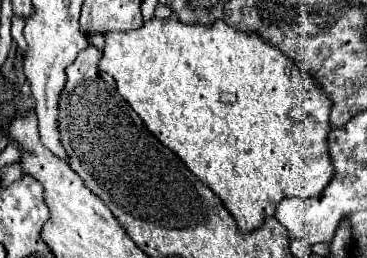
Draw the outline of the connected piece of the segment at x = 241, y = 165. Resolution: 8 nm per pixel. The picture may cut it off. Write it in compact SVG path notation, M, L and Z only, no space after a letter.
M152 18L152 20L146 20L142 28L132 32L108 32L104 56L100 60L100 70L114 76L120 96L136 110L136 114L144 120L148 130L164 146L168 146L174 154L178 154L180 160L222 198L224 206L232 210L238 222L238 228L242 232L254 230L262 224L266 216L274 216L274 210L280 200L288 196L300 196L300 198L316 196L334 178L334 164L328 150L328 134L332 130L328 120L330 106L332 106L330 98L324 96L324 90L316 82L312 82L312 76L304 74L304 70L300 70L296 62L292 62L284 52L280 52L276 46L272 46L258 34L244 34L244 32L232 30L232 26L226 26L224 22L214 22L210 26L204 26L204 24L184 24L184 22L178 22L178 18Z

